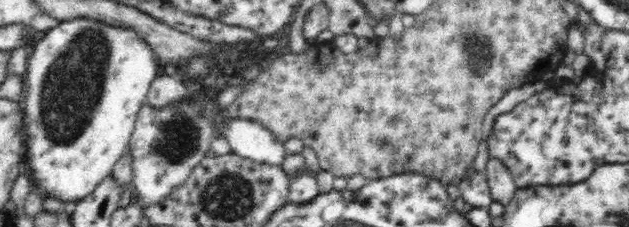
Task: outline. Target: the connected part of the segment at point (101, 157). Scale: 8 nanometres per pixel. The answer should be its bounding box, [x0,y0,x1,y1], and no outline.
[23,16,159,202]

